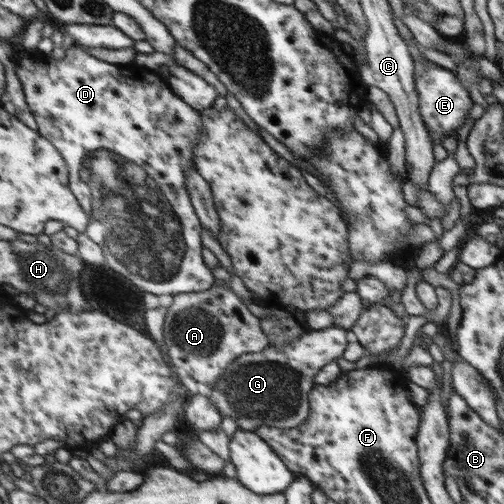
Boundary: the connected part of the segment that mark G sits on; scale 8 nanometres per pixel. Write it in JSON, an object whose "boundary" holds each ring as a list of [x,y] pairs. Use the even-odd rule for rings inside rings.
{"boundary":[[[331,326],[327,329],[312,330],[288,346],[271,346],[264,352],[246,354],[230,366],[222,380],[218,381],[213,388],[210,386],[210,397],[224,416],[230,416],[238,423],[239,429],[257,431],[263,426],[296,428],[303,425],[311,416],[311,392],[318,385],[317,376],[325,366],[338,358],[345,357],[350,345],[346,329]]]}

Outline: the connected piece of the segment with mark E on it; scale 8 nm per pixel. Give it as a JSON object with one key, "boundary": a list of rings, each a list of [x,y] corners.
{"boundary":[[[416,62],[414,68],[416,80],[416,92],[420,100],[420,118],[426,124],[432,142],[440,140],[446,134],[454,134],[466,116],[466,112],[472,108],[472,100],[466,94],[460,78],[456,78],[450,70],[437,66],[433,62]]]}

